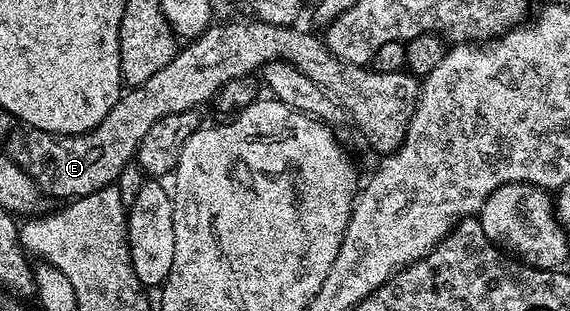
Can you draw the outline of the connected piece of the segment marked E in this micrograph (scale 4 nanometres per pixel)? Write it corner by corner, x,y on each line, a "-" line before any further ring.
261,20
253,21
222,22
219,26
218,23
211,24
198,38
187,41
171,62
160,68
160,72
148,76
144,84
129,87
110,109
108,116
104,116
104,120
100,120
100,124
96,124
96,128
92,128
87,134
55,136
43,130
27,129
27,134
18,146
18,154
16,153
18,165
38,185
38,189
47,199
73,200
95,194
98,190
117,183
121,170
135,159
140,140
148,132
148,128
152,128
152,124
156,124
164,116
199,108
198,106
204,105
213,94
217,95
223,84
237,83
237,78
242,78
253,70
254,73
261,71
269,62
281,61
292,64
301,74
308,76
312,84
316,84
324,93
330,95
349,118
351,116
358,125
359,132
366,137
367,144
378,153
378,156
392,154
402,145
408,132
408,124
412,120
412,112
418,103
420,82
415,75
409,72
380,72
364,66
353,66
326,49
321,37
313,38
294,26
273,26

